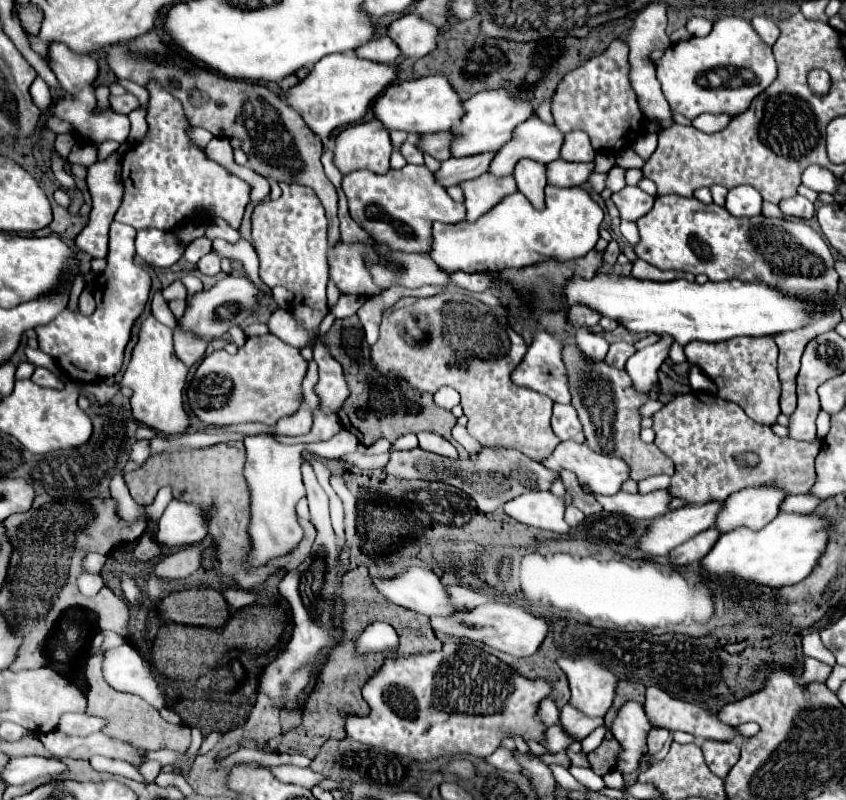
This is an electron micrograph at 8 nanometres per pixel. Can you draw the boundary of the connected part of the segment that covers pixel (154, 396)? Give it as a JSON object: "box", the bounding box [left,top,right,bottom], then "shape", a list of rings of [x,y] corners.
{"box":[121,317,191,437],"shape":[[[147,317],[141,325],[139,343],[133,349],[133,359],[121,381],[121,385],[133,389],[133,397],[131,397],[133,417],[139,423],[167,437],[185,433],[191,425],[191,419],[183,409],[185,377],[187,377],[187,367],[175,357],[173,351],[173,331],[169,327],[163,327],[155,317]]]}

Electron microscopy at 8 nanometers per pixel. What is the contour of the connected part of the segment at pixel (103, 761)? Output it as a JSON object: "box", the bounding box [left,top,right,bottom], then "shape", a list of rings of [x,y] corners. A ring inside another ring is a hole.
{"box":[89,755,143,781],"shape":[[[93,755],[89,759],[91,767],[97,771],[107,771],[107,773],[115,773],[115,775],[123,775],[135,781],[143,781],[143,777],[137,773],[137,769],[127,763],[127,761],[119,761],[119,759],[109,759],[109,757],[101,757],[101,755]]]}

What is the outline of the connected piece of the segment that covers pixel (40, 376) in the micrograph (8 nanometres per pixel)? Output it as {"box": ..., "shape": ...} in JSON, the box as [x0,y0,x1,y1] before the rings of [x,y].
{"box":[31,367,63,389],"shape":[[[37,367],[37,369],[33,371],[31,381],[33,381],[33,383],[37,383],[37,385],[41,385],[41,387],[49,387],[49,389],[63,389],[63,383],[61,383],[61,381],[59,381],[51,371],[41,369],[41,367]]]}

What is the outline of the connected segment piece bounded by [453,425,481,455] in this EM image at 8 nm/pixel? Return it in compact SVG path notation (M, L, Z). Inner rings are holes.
M455 425L455 427L453 427L453 439L455 439L457 443L461 443L471 455L475 455L475 453L481 449L481 443L475 441L475 439L467 433L467 429L461 427L461 425Z

